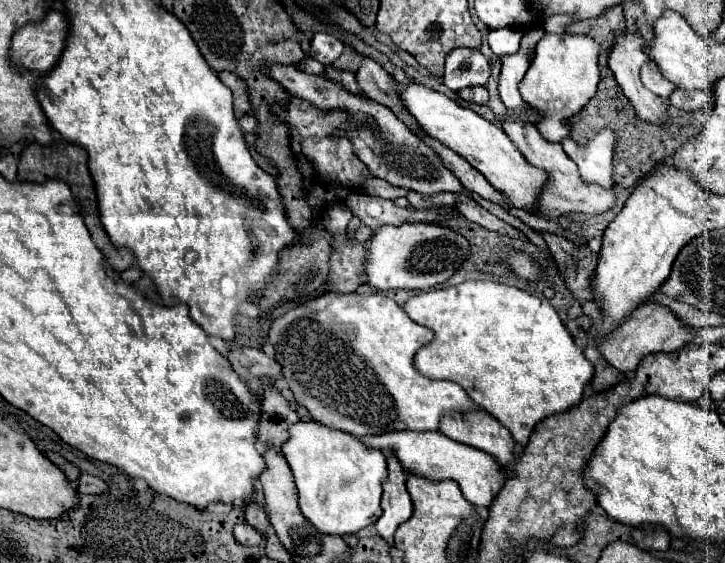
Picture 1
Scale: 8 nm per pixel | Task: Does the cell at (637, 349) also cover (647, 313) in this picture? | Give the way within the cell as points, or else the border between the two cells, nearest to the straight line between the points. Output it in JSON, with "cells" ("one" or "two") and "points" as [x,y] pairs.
{"cells":"one","points":[[641,316]]}

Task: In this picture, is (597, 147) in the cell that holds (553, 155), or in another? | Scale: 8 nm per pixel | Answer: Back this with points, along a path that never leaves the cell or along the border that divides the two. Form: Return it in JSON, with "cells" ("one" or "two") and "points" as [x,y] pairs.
{"cells":"two","points":[[561,143],[564,152],[577,164],[581,179],[585,183],[596,183],[599,184],[599,187],[605,189],[615,187]]}

